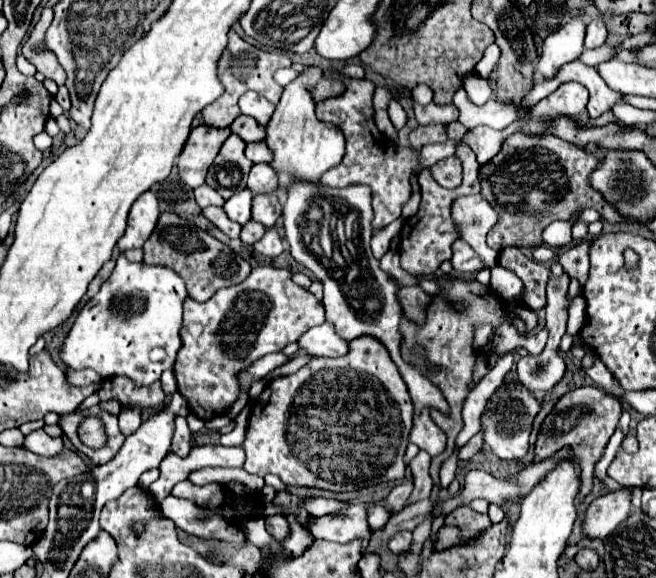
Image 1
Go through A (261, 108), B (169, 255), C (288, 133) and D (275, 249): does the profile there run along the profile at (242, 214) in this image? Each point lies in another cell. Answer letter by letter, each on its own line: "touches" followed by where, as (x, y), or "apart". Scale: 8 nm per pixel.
A: apart
B: apart
C: apart
D: apart

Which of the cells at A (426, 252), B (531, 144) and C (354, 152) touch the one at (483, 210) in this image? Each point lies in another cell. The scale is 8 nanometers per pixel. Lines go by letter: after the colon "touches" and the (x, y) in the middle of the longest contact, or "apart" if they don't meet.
A: touches (452, 215)
B: touches (494, 225)
C: apart

